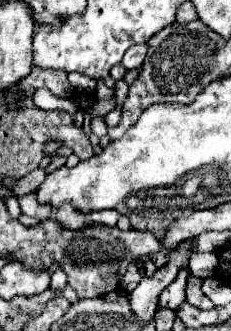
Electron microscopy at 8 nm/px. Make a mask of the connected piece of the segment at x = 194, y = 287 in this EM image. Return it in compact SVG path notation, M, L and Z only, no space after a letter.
M189 274L189 278L187 278L187 286L185 286L185 296L187 296L185 300L187 300L189 304L201 308L201 310L211 310L215 304L201 292L201 284L203 284L201 278Z

